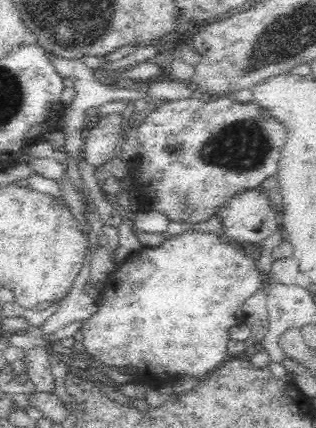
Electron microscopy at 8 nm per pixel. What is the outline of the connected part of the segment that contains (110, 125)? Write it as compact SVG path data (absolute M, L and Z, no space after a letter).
M117 115L100 119L86 128L83 156L95 168L101 168L115 152L123 120Z

